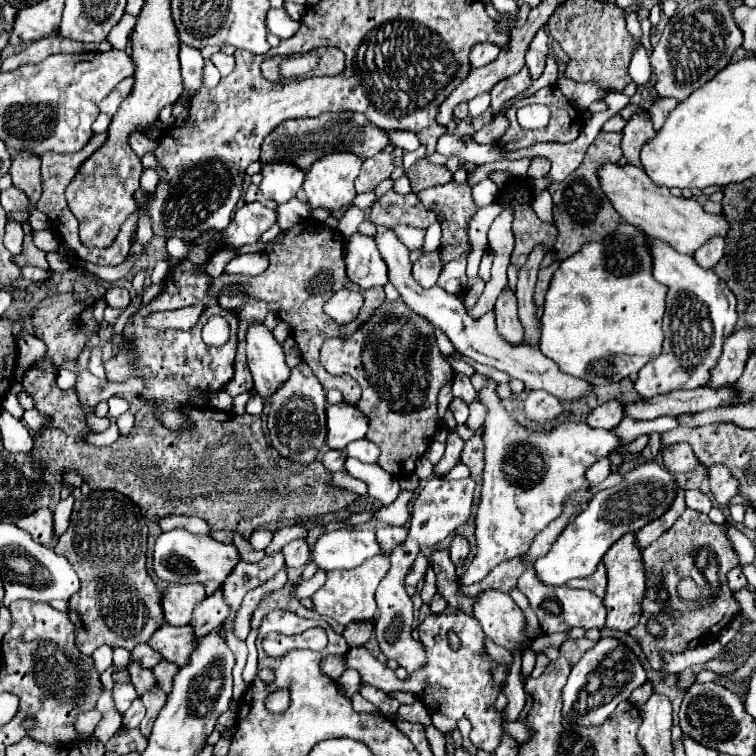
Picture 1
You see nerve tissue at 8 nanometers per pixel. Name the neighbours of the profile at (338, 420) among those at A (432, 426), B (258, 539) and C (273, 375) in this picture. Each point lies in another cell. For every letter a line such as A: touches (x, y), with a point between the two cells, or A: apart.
A: touches (365, 417)
B: apart
C: apart

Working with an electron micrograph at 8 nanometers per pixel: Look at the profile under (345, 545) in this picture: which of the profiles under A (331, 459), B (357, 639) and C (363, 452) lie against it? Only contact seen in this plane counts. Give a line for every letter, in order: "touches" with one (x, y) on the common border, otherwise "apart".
A: apart
B: apart
C: apart

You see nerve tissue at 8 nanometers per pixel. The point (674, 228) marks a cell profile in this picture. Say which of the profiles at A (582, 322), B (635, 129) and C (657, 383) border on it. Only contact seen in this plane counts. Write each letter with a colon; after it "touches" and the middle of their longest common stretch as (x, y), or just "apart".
A: touches (636, 226)
B: touches (634, 165)
C: touches (670, 245)

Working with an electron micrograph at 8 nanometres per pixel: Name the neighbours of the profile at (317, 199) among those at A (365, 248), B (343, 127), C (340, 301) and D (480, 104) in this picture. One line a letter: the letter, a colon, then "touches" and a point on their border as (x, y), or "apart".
A: apart
B: touches (331, 153)
C: apart
D: apart

